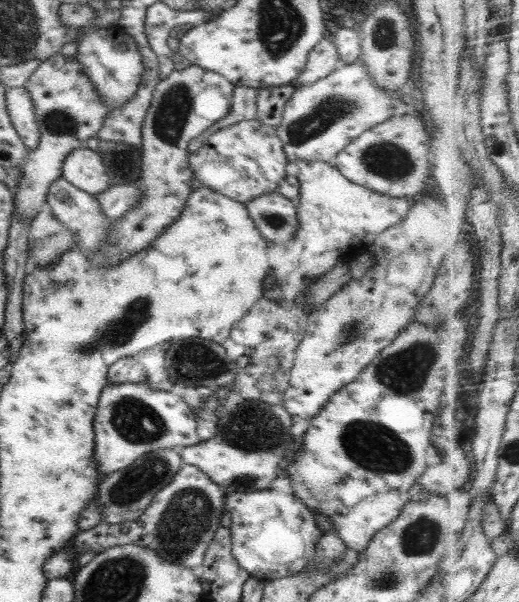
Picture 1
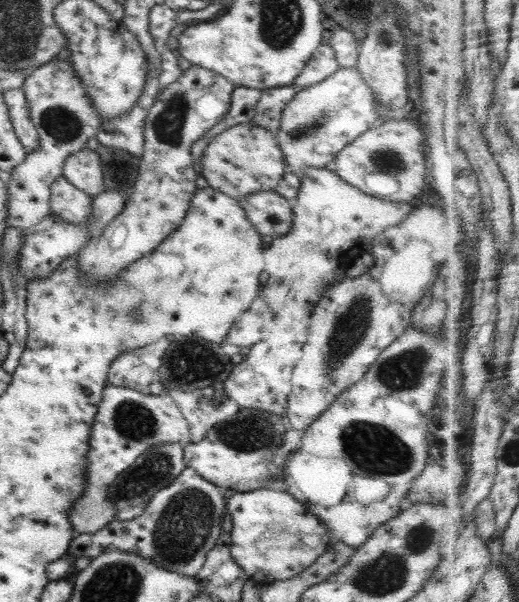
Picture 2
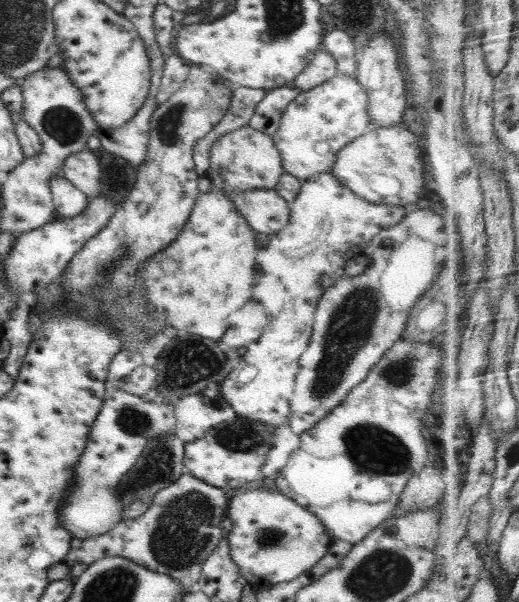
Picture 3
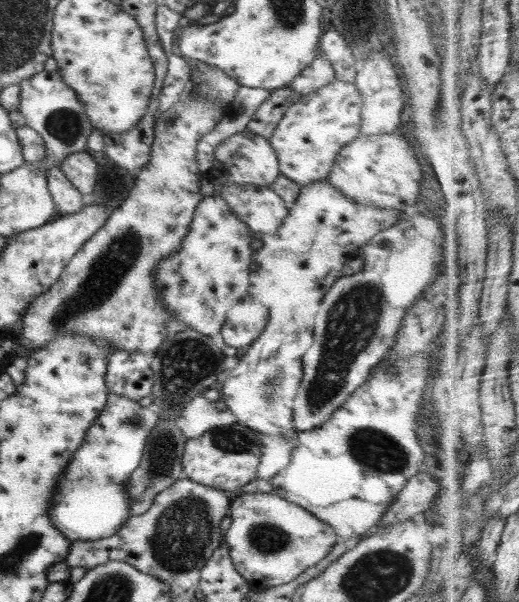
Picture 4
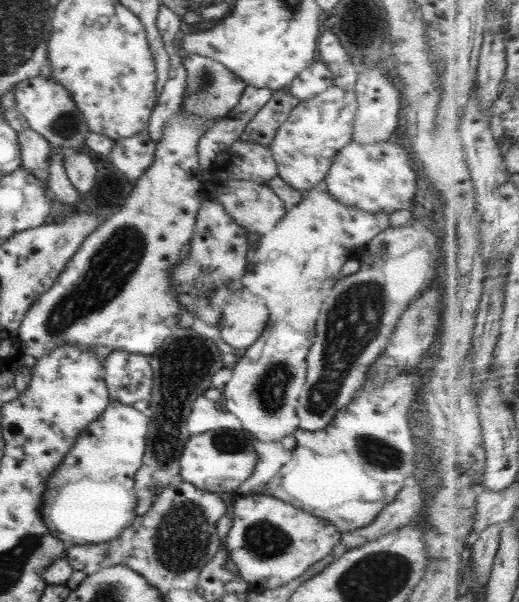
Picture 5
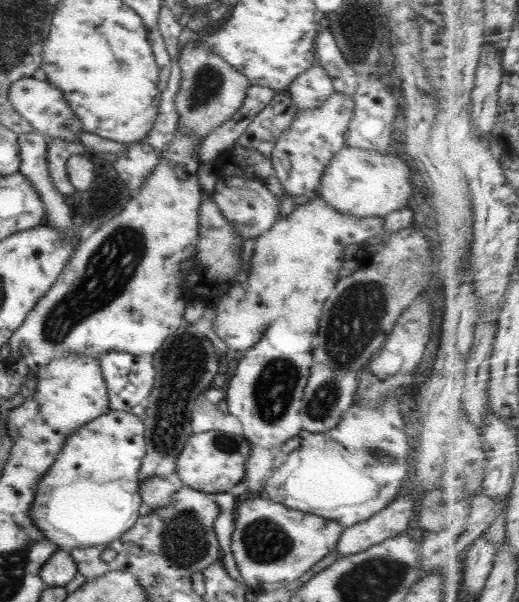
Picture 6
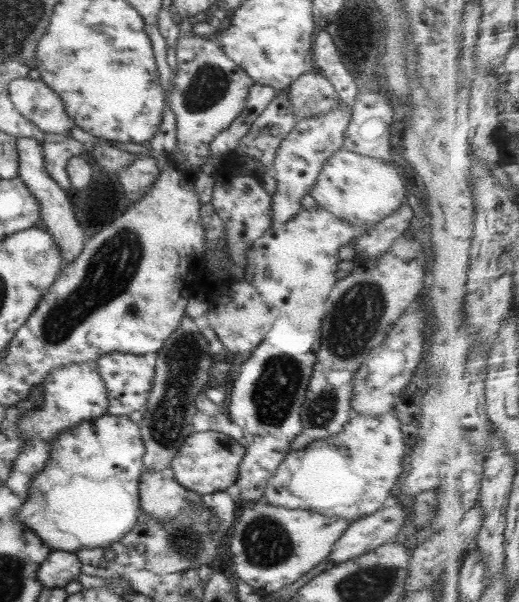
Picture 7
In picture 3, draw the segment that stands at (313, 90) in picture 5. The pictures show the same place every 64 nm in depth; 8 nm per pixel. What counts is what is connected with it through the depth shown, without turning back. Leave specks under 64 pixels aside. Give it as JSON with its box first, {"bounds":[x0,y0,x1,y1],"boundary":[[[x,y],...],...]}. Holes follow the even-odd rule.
{"bounds":[293,47,337,91],"boundary":[[[320,47],[312,60],[309,60],[308,66],[293,80],[294,86],[300,91],[310,90],[320,83],[330,80],[337,72],[337,64],[334,57],[329,52]]]}

